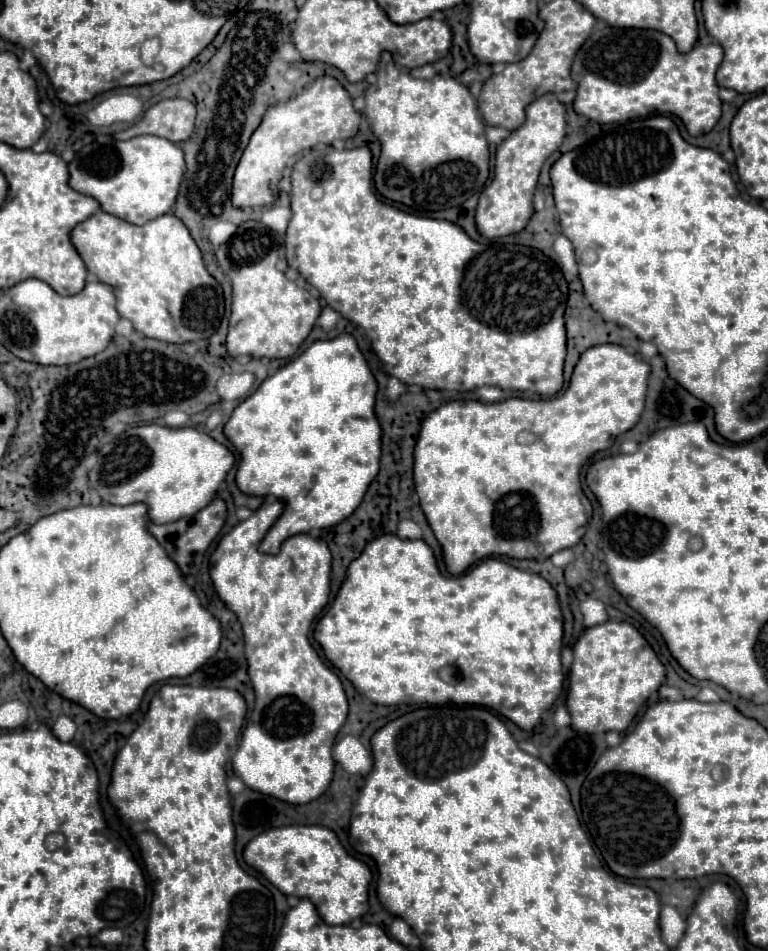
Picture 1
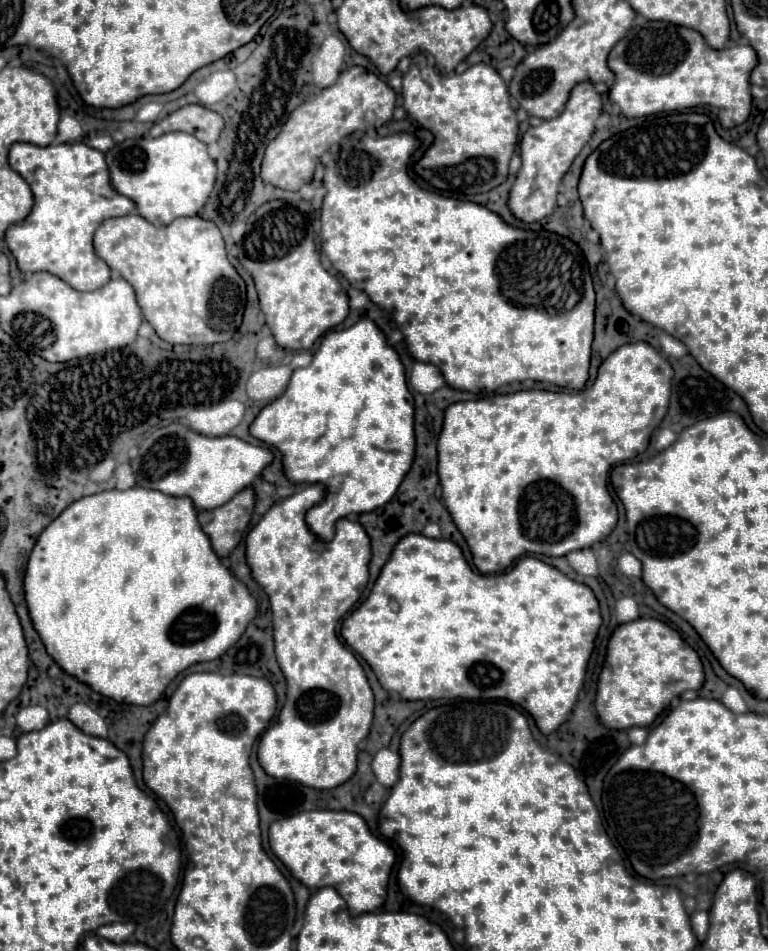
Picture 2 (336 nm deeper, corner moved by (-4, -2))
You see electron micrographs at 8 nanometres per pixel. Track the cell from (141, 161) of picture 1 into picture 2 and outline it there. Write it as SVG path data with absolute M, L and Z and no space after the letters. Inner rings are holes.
M186 132L124 140L106 152L106 162L116 192L132 198L140 216L154 226L168 226L182 216L196 216L216 182L216 162L210 158L208 146Z

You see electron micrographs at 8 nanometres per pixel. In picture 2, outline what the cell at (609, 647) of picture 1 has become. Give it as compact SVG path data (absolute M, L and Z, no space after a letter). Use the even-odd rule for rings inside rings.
M638 618L614 630L606 662L600 672L596 710L606 728L628 730L632 726L650 726L668 708L674 696L686 690L700 690L704 668L700 656L666 622L656 618Z

